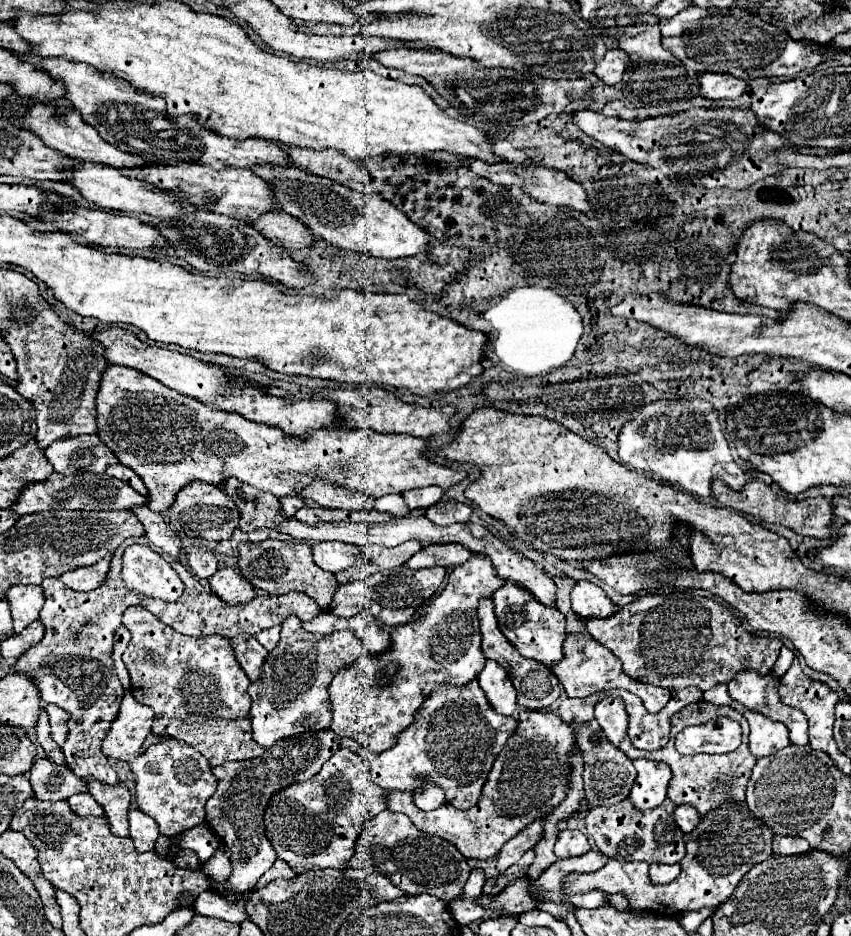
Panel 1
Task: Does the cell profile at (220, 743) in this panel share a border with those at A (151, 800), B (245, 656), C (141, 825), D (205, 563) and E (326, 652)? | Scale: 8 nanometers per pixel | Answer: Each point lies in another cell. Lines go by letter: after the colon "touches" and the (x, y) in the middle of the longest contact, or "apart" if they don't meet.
A: touches (194, 747)
B: apart
C: apart
D: apart
E: touches (252, 736)

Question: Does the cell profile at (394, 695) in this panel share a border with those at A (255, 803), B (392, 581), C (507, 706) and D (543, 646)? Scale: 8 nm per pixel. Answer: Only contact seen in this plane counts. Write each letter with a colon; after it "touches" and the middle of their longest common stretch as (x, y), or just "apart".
A: touches (334, 732)
B: touches (409, 621)
C: touches (482, 668)
D: touches (497, 589)

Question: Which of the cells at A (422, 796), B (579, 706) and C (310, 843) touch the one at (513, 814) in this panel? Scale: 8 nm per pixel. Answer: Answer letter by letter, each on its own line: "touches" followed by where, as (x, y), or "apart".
A: touches (423, 809)
B: touches (571, 724)
C: touches (387, 800)

